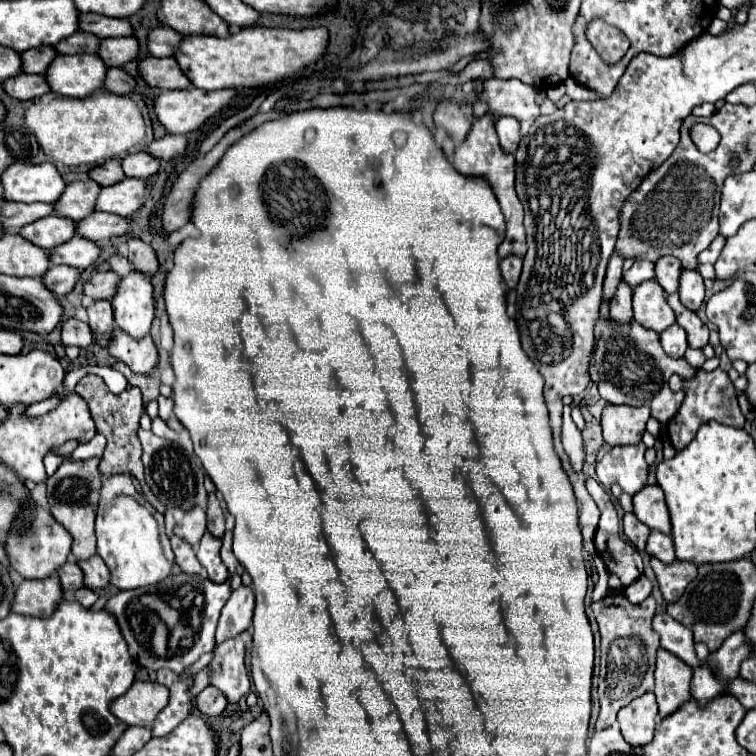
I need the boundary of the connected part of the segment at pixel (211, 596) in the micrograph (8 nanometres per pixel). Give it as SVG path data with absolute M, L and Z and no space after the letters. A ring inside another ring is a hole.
M169 574L163 582L157 582L153 586L143 586L135 590L125 590L109 598L105 610L109 610L121 628L121 634L129 646L129 654L135 658L135 662L147 670L159 670L167 668L175 674L181 674L187 670L201 654L211 652L215 646L215 628L217 620L221 614L221 606L229 600L231 588L229 580L223 584L211 584L209 580L201 576L191 576L191 574ZM167 614L177 614L175 620L169 620Z

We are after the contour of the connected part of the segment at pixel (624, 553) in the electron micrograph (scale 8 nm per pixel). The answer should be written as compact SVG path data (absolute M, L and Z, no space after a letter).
M587 478L587 490L601 510L601 520L595 534L597 554L603 558L609 572L617 574L623 586L629 584L629 576L637 578L643 572L643 560L639 552L619 536L619 518L607 490L593 478Z

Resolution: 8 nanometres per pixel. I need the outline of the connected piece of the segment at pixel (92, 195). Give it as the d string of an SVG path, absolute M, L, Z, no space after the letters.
M91 180L67 184L63 194L59 196L59 200L53 204L55 214L61 218L75 220L75 222L79 218L85 218L87 214L93 212L91 206L95 206L95 198L97 198L99 190L101 190L101 186Z

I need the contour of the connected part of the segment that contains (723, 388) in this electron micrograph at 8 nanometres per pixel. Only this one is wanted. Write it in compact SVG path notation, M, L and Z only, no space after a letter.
M721 368L713 370L713 372L705 372L705 370L699 370L697 376L689 382L683 382L679 380L677 376L673 376L669 380L671 386L675 388L683 388L685 390L685 400L679 408L679 412L671 418L671 422L667 424L667 432L669 432L669 438L671 438L671 444L675 450L681 450L685 448L697 434L699 426L705 424L707 420L717 420L721 424L727 424L727 426L735 426L735 428L743 428L745 424L745 416L739 408L739 402L737 402L737 392L727 376L727 372L723 372Z

